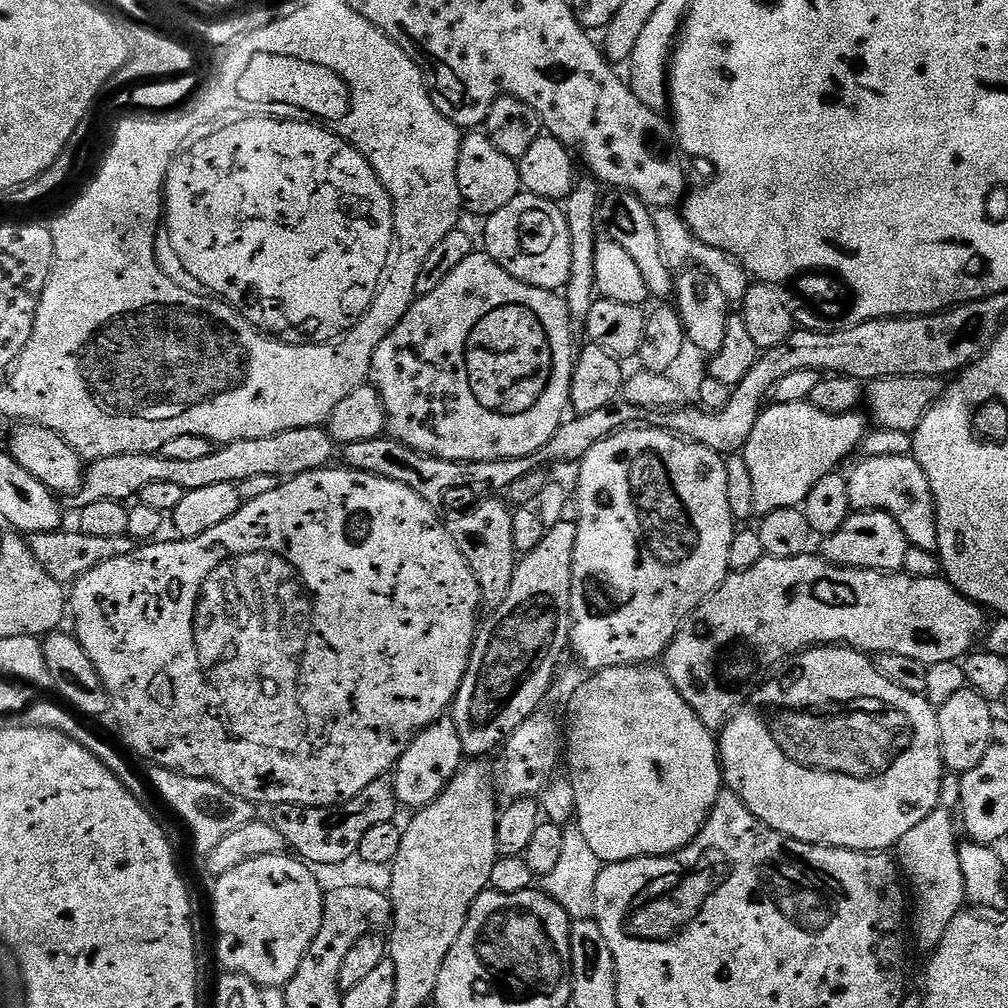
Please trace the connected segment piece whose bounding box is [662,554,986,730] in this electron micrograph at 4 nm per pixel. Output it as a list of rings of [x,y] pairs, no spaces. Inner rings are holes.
[[[805,554],[803,556],[795,556],[794,558],[774,558],[773,556],[764,556],[764,558],[757,562],[756,565],[750,566],[749,569],[742,569],[740,571],[729,571],[728,577],[720,583],[718,590],[714,590],[714,594],[710,594],[707,600],[696,609],[694,616],[695,619],[700,619],[701,628],[688,628],[689,626],[681,627],[679,632],[674,634],[674,638],[668,643],[668,649],[664,651],[662,657],[662,671],[670,678],[670,682],[678,690],[678,694],[682,694],[682,698],[686,698],[686,702],[690,706],[690,710],[694,710],[694,714],[698,714],[698,718],[704,725],[710,730],[719,730],[724,727],[724,723],[732,717],[732,713],[740,707],[741,704],[745,703],[746,691],[744,687],[759,674],[763,668],[768,668],[771,664],[780,664],[784,659],[787,661],[789,658],[795,657],[801,652],[805,652],[807,648],[815,648],[817,646],[847,646],[854,648],[858,652],[865,654],[875,654],[878,652],[889,652],[890,654],[903,654],[906,658],[918,658],[918,662],[923,664],[931,665],[936,663],[950,663],[952,661],[959,661],[961,658],[968,655],[969,652],[973,651],[974,645],[972,644],[981,639],[982,633],[986,628],[986,620],[984,624],[984,616],[986,616],[985,609],[981,608],[980,605],[975,604],[974,601],[965,598],[961,592],[958,591],[952,584],[948,583],[947,579],[941,578],[940,576],[931,576],[930,578],[914,578],[913,576],[905,576],[903,574],[889,574],[887,572],[871,572],[869,568],[840,568],[836,564],[830,564],[827,560],[821,558],[819,555],[812,556],[813,554]]]

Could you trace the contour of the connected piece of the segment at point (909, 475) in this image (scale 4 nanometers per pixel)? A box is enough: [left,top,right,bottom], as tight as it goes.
[847,455,938,552]

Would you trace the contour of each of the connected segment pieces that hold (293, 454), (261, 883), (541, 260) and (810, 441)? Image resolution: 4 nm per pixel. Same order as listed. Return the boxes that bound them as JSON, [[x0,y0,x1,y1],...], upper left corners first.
[[78,426,338,505],[212,852,325,988],[483,191,572,292],[742,402,866,518]]

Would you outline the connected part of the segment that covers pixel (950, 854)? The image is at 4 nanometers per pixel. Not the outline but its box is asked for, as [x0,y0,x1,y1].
[896,772,965,952]

